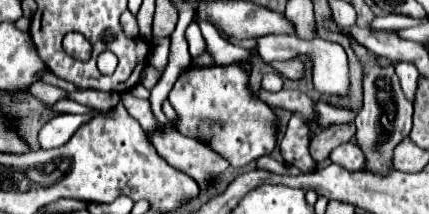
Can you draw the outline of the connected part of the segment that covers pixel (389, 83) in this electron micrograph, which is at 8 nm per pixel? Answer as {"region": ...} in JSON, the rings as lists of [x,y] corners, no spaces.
{"region":[[[353,42],[353,50],[363,64],[363,108],[355,118],[357,136],[355,142],[361,148],[367,164],[363,170],[369,172],[391,172],[393,170],[393,150],[399,142],[403,142],[413,126],[413,106],[401,90],[399,76],[393,68],[379,68],[375,54],[371,54],[365,46]]]}

